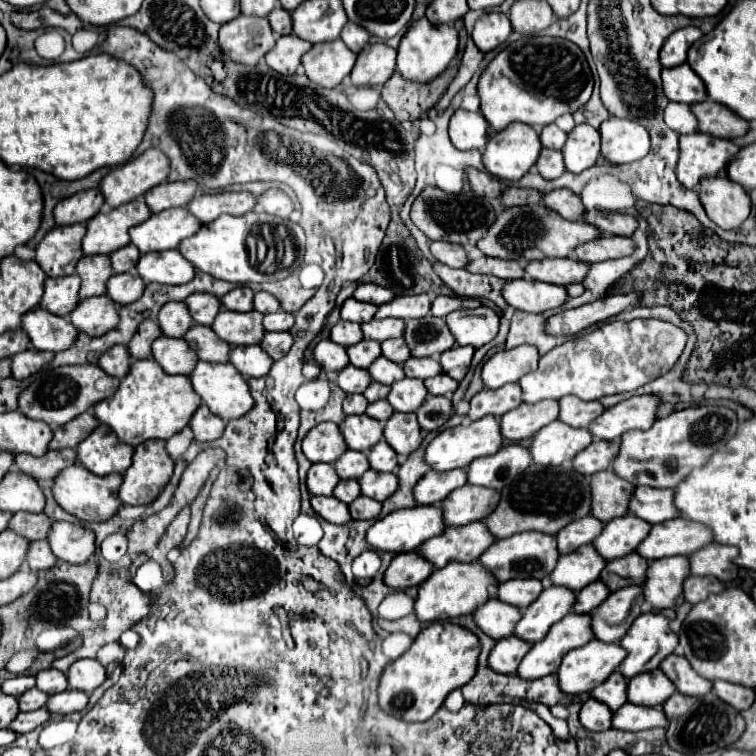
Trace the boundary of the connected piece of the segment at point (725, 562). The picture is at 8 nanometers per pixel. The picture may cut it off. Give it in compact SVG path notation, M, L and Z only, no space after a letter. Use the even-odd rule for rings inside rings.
M708 543L706 547L688 555L690 575L714 575L720 581L732 581L738 573L738 567L732 563L736 555L738 549L734 547Z

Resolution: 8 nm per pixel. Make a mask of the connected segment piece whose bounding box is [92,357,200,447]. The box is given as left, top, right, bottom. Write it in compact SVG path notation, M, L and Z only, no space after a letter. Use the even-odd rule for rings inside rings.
M152 357L134 361L128 375L120 381L118 391L104 401L98 401L92 411L102 425L110 425L116 437L126 445L140 445L148 439L168 439L180 433L194 411L200 405L200 397L194 393L186 375L166 375Z

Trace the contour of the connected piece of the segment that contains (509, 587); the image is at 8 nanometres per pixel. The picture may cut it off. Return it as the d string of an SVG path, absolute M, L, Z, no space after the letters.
M530 579L506 581L498 587L498 599L518 609L526 609L540 593L542 593L542 583Z

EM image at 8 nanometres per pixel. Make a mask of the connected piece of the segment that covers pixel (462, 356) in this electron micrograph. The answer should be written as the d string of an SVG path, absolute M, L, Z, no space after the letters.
M454 345L450 351L444 351L444 353L440 355L442 371L444 371L446 375L450 375L452 379L462 381L464 375L468 373L472 355L474 355L474 347L460 347L460 345Z

